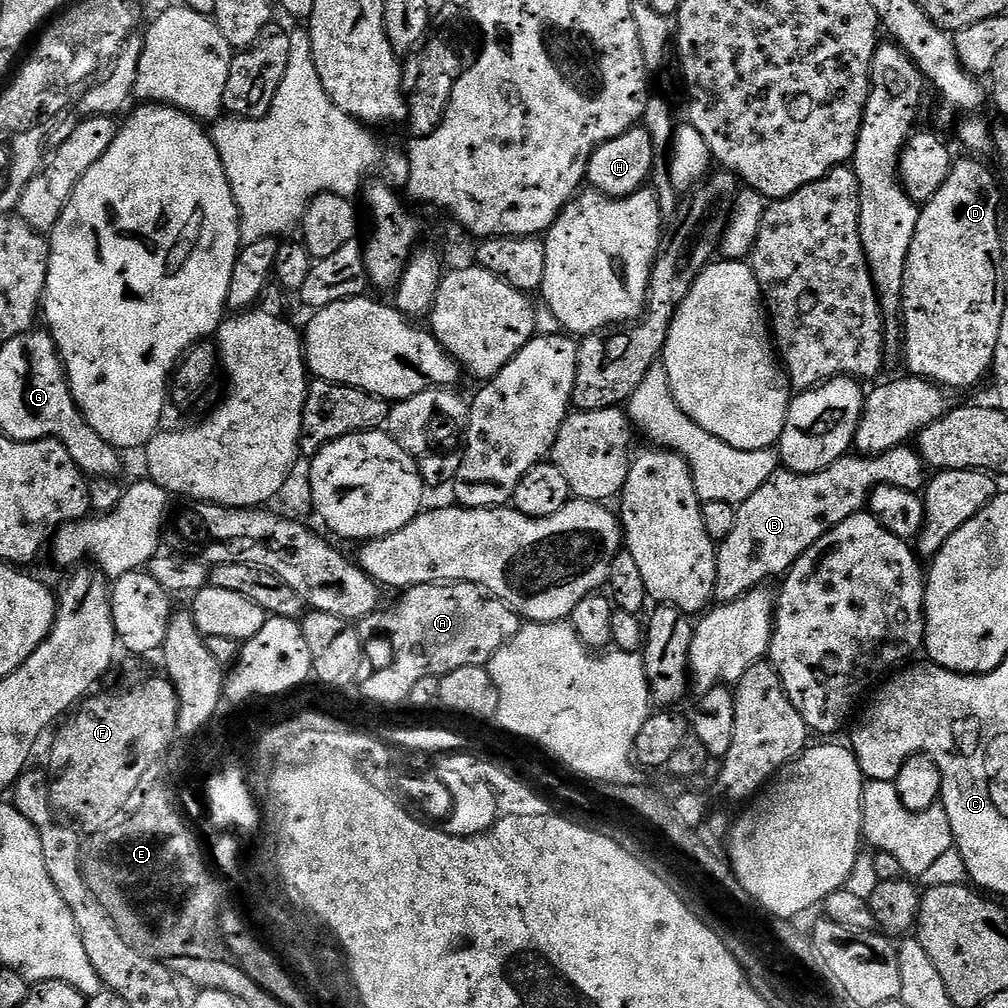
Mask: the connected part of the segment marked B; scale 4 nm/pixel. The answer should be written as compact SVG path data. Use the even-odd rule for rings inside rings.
M901 446L877 456L849 454L820 472L777 470L759 490L754 490L750 498L738 505L734 530L730 530L726 539L719 541L716 550L715 599L720 602L737 600L751 588L761 587L768 582L764 580L772 580L775 576L783 577L793 562L802 554L806 554L806 550L810 550L814 542L818 542L818 538L822 538L834 526L838 526L838 522L846 522L846 518L850 518L855 512L865 511L868 493L872 489L889 484L902 490L920 492L926 484L924 472L926 473L926 465L921 460L919 451L912 446Z

